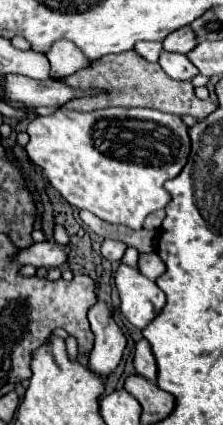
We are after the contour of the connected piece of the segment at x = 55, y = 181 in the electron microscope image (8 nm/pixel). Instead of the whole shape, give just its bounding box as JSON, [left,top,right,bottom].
[24,108,190,230]

